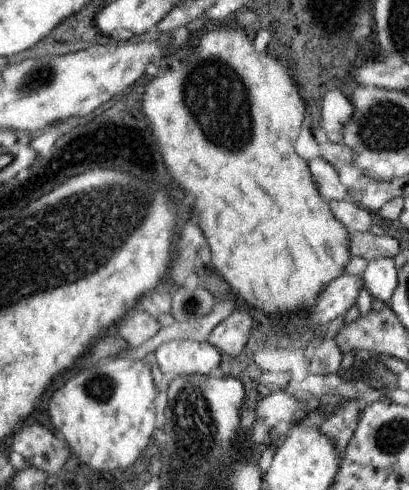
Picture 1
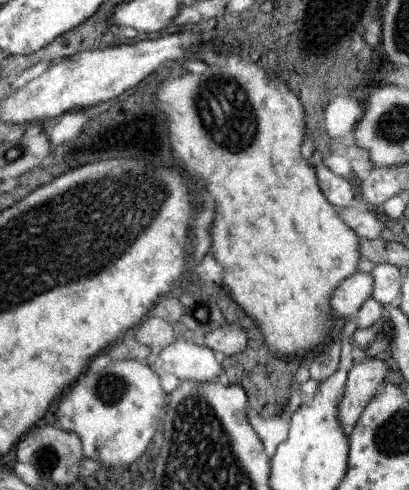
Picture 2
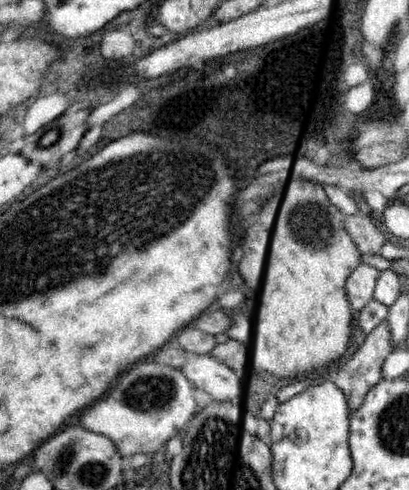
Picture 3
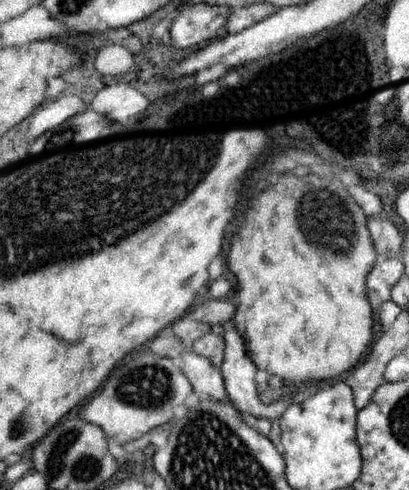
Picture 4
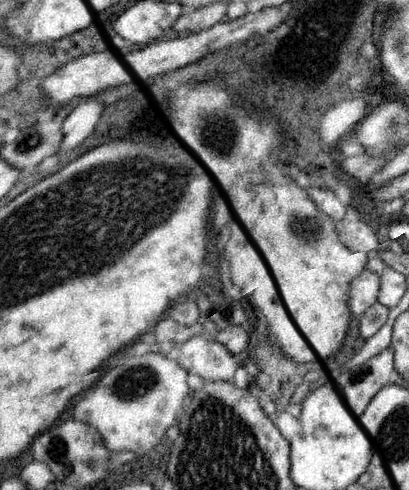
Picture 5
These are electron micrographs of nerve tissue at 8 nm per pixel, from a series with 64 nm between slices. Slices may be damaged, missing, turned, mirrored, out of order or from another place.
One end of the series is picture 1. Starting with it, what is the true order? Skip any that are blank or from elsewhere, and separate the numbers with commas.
1, 2, 5, 3, 4

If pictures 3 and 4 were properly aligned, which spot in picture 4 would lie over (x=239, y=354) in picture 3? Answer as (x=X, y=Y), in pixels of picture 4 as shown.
(x=220, y=341)

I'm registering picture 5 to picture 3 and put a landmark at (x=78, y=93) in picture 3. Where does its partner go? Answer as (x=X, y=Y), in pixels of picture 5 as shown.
(x=72, y=88)

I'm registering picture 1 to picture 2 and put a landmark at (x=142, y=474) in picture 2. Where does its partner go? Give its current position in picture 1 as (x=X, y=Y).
(x=142, y=474)

